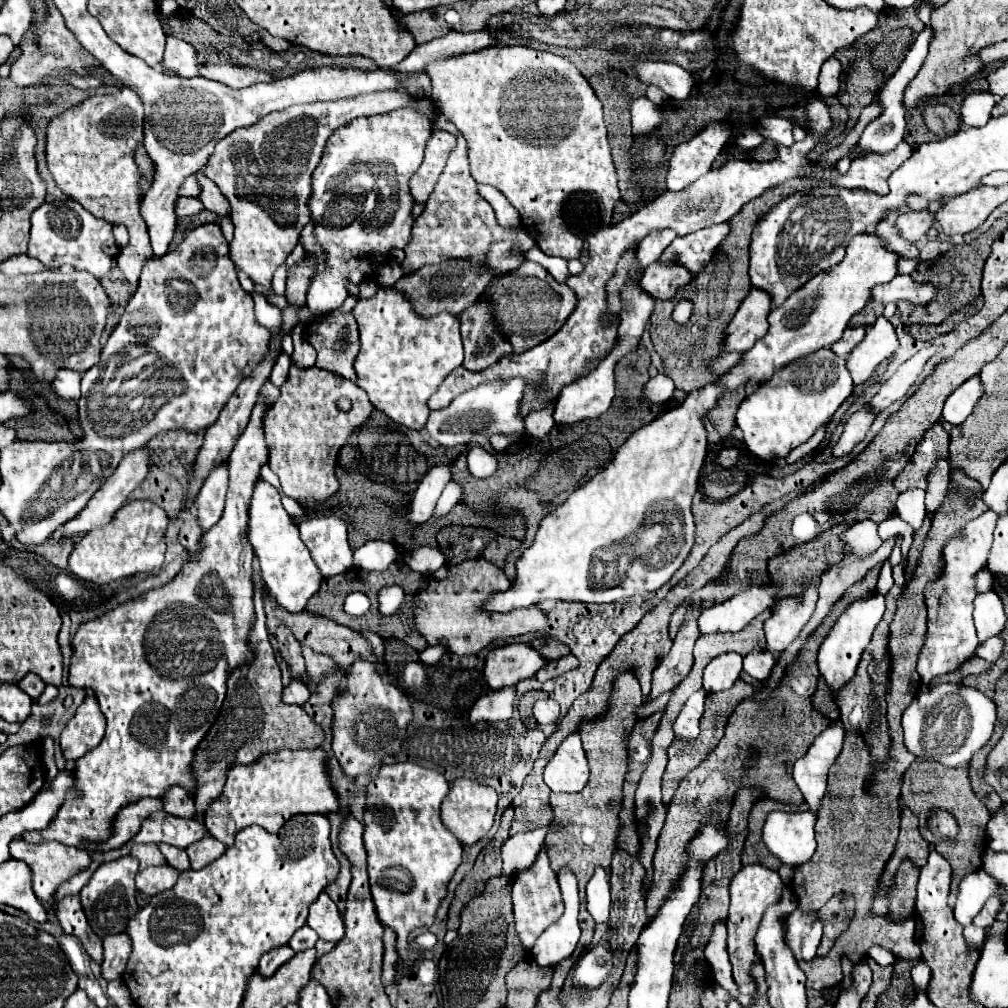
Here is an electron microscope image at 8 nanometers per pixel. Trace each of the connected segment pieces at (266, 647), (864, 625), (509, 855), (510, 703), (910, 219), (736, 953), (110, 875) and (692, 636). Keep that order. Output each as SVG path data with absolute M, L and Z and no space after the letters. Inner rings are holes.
M260 576L254 578L254 612L256 620L250 632L250 648L254 648L254 660L238 666L228 676L228 694L222 712L194 756L194 772L198 778L198 790L194 794L196 820L202 824L202 814L208 804L222 792L226 782L226 772L234 764L250 764L258 756L270 750L300 750L318 748L324 740L322 728L304 712L300 706L288 706L280 700L282 696L282 674L274 658L274 650L266 632L266 612L264 612L264 584Z
M876 593L868 599L857 600L852 602L848 608L842 613L842 616L836 620L836 624L832 626L830 634L824 638L824 642L819 648L817 656L817 665L821 676L830 684L832 688L832 698L836 698L836 692L854 678L858 660L864 652L864 648L868 646L874 628L878 626L878 622L882 620L884 614L885 598L882 594Z
M540 830L520 832L516 836L510 836L502 844L502 860L504 860L504 874L514 876L522 870L528 870L540 852L544 834Z
M506 686L502 690L482 696L470 710L470 722L478 724L478 722L508 720L514 710L514 698L516 698L514 686Z
M926 208L920 212L908 212L908 214L900 216L896 220L896 226L900 228L900 232L906 240L916 242L928 232L928 228L934 224L934 220L936 220L936 212L932 208Z
M748 864L742 866L732 884L730 884L730 910L728 910L728 954L730 954L730 964L732 964L732 976L740 988L742 994L750 994L756 990L754 980L748 976L750 966L758 962L758 952L754 948L754 934L760 926L762 914L770 904L776 904L782 896L782 880L778 876L778 872L762 866L762 864Z
M126 856L114 862L102 864L92 880L82 888L80 898L84 904L86 918L92 926L92 930L104 938L110 934L122 934L130 922L130 918L136 914L138 904L136 904L136 886L134 886L134 876L138 872L138 860L134 856Z
M692 604L692 608L686 612L686 620L682 628L678 630L672 650L660 660L658 668L652 674L652 692L650 700L658 698L664 692L674 690L690 672L690 666L694 664L692 648L694 642L698 640L698 616L702 614L700 604Z

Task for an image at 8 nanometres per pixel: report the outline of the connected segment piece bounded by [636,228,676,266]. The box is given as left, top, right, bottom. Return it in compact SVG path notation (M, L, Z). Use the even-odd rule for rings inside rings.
M662 230L662 232L650 232L650 236L644 236L644 240L638 246L636 258L640 260L642 266L650 266L660 258L660 254L666 250L666 246L676 238L672 230Z

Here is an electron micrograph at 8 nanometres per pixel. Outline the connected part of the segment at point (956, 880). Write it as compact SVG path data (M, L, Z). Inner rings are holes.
M916 758L914 764L908 768L908 772L904 774L902 802L920 820L928 818L928 810L930 808L944 808L946 812L950 812L958 820L958 826L960 826L960 844L944 844L942 842L942 856L950 862L952 872L956 872L952 876L950 896L948 896L948 904L954 906L958 884L960 884L962 876L966 872L974 872L974 870L982 868L982 850L986 846L986 822L990 820L988 808L978 800L978 796L974 794L974 790L970 786L968 764L956 766L956 768L948 768L948 766L942 766L938 762L928 762L928 760Z

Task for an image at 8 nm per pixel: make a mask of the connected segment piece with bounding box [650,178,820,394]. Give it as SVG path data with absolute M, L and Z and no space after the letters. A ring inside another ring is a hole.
M804 178L804 180L790 180L774 190L768 190L764 196L760 196L758 200L752 200L750 204L746 204L740 214L736 214L730 224L732 230L728 234L728 238L724 240L722 248L716 252L716 256L704 266L704 270L700 274L696 274L694 282L688 284L686 288L682 288L678 292L678 296L684 296L686 300L694 302L692 308L692 316L686 324L676 324L672 318L672 310L674 310L674 302L670 300L656 300L654 312L650 316L652 326L650 326L650 334L652 334L652 342L656 352L664 358L668 376L674 380L676 388L690 394L694 390L704 388L706 384L712 384L714 380L720 378L720 374L710 372L710 362L714 358L720 358L726 354L724 350L724 338L726 338L726 326L730 324L730 320L734 318L734 312L740 308L742 300L746 298L746 294L750 292L750 278L748 278L748 248L750 248L750 234L754 224L760 220L760 216L766 212L766 208L778 204L784 194L802 190L814 190L820 186L820 180L812 180L812 178Z

